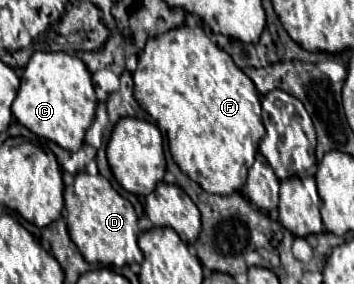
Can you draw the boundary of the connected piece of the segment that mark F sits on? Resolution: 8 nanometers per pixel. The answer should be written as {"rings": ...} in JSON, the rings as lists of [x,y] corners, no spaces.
{"rings":[[[200,22],[194,28],[182,26],[162,34],[160,38],[150,38],[138,58],[138,68],[132,78],[134,98],[152,116],[156,126],[166,132],[170,154],[180,170],[210,194],[240,192],[246,184],[246,172],[254,164],[258,144],[266,132],[261,118],[261,101],[252,80],[210,40]]]}

